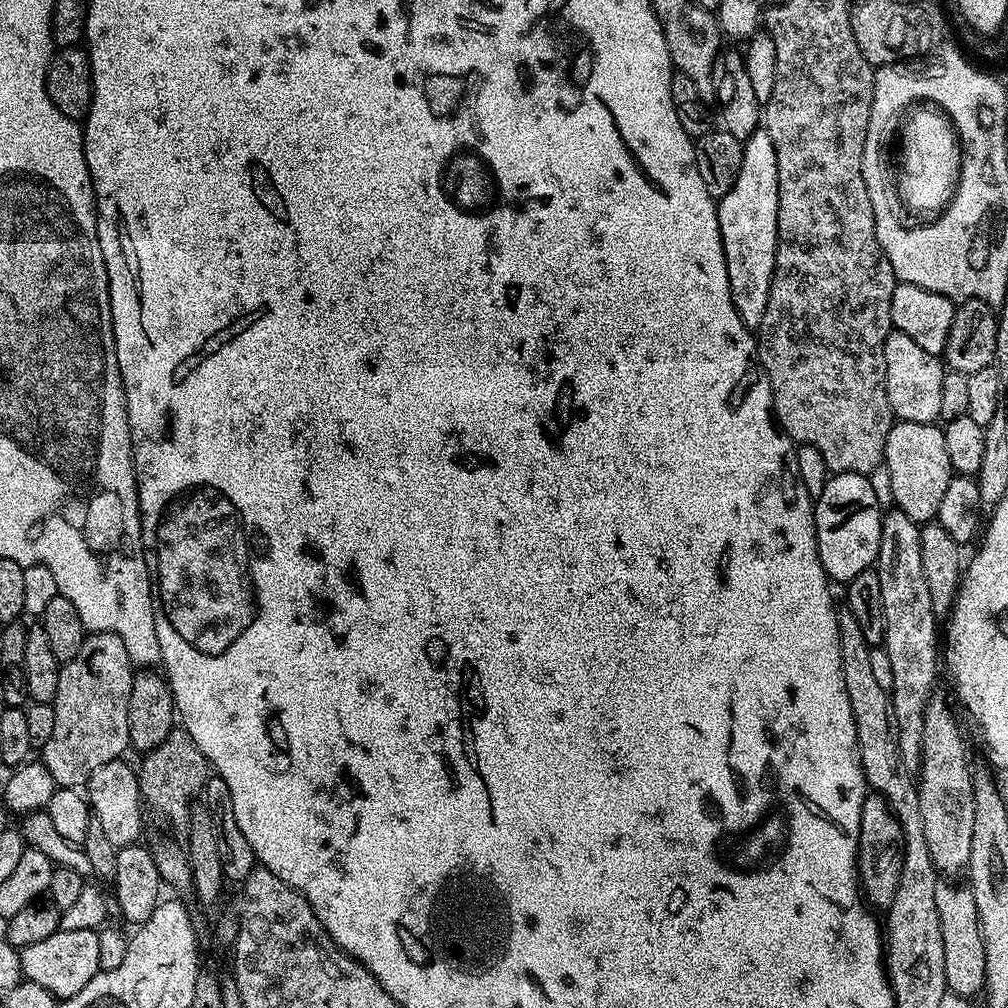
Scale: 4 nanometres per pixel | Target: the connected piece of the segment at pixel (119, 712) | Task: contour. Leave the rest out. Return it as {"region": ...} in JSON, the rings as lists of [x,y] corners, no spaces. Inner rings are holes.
{"region":[[[93,632],[85,635],[78,654],[74,654],[74,658],[63,661],[58,674],[58,694],[52,699],[51,703],[54,710],[54,734],[50,734],[50,742],[42,745],[42,752],[44,752],[42,762],[48,768],[48,772],[54,778],[56,785],[61,788],[79,789],[81,786],[87,785],[89,778],[94,774],[94,770],[98,770],[101,766],[106,766],[106,762],[121,759],[125,755],[124,751],[129,751],[130,722],[128,721],[128,707],[130,706],[130,690],[132,689],[133,675],[134,665],[130,654],[126,654],[126,642],[122,642],[122,638],[118,638],[118,634],[113,632]]]}

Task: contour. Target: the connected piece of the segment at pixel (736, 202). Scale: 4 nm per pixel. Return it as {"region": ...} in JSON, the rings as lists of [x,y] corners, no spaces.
{"region":[[[762,126],[749,140],[743,141],[743,145],[738,178],[726,195],[719,197],[716,213],[734,306],[744,325],[749,330],[756,330],[766,314],[766,302],[770,298],[772,275],[776,269],[778,154],[774,154],[774,142],[770,142],[770,134]]]}

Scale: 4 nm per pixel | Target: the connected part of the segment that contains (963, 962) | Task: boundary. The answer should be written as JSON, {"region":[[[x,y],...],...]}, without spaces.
{"region":[[[937,883],[934,902],[938,922],[942,926],[942,951],[946,954],[946,982],[948,992],[954,996],[976,998],[984,989],[986,978],[986,950],[982,930],[978,930],[978,910],[974,907],[974,894],[967,887],[955,888],[955,883]]]}

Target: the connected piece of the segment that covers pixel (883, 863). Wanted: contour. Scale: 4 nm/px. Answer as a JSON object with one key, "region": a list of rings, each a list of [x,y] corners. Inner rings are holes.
{"region":[[[875,794],[865,796],[856,851],[856,874],[862,895],[873,909],[886,910],[894,902],[894,890],[898,890],[898,878],[904,857],[903,842],[904,835],[900,824],[888,809],[888,803]]]}

